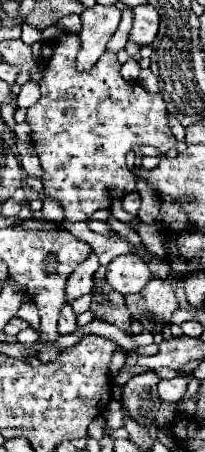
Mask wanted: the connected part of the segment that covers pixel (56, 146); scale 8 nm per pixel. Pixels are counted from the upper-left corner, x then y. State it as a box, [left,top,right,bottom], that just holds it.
[26,31,176,223]

